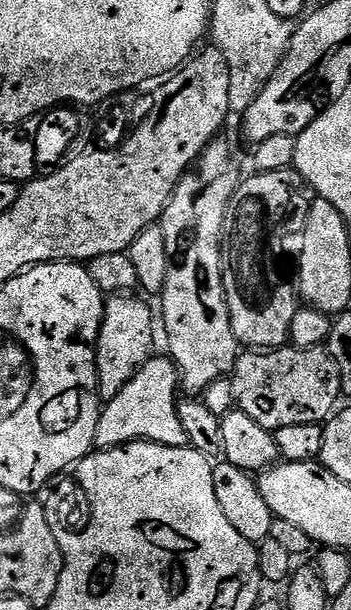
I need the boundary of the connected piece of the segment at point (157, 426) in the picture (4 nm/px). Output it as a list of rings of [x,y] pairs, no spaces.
[[[152,356],[144,366],[117,392],[117,396],[106,399],[105,405],[99,411],[97,432],[95,433],[95,446],[100,450],[112,450],[115,446],[127,446],[131,442],[156,442],[162,446],[186,446],[187,437],[181,419],[177,416],[177,404],[181,397],[179,385],[179,369],[170,357]]]

